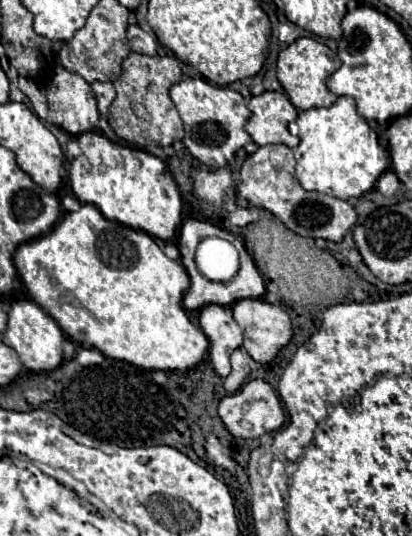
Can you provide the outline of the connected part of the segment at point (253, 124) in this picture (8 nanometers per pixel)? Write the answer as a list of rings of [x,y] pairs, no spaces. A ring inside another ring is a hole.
[[[263,92],[259,96],[253,96],[249,102],[249,110],[251,118],[245,130],[251,134],[257,146],[285,144],[289,148],[295,148],[299,144],[299,138],[291,136],[287,130],[287,124],[299,116],[287,94]]]

